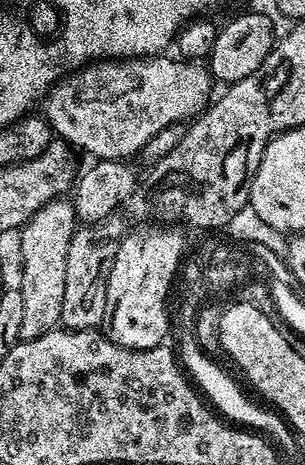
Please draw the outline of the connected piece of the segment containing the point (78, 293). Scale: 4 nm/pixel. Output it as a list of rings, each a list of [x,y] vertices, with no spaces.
[[[119,214],[75,229],[65,266],[65,299],[61,305],[60,325],[73,332],[89,332],[102,325],[106,312],[106,286],[113,270],[114,256],[125,235]]]

